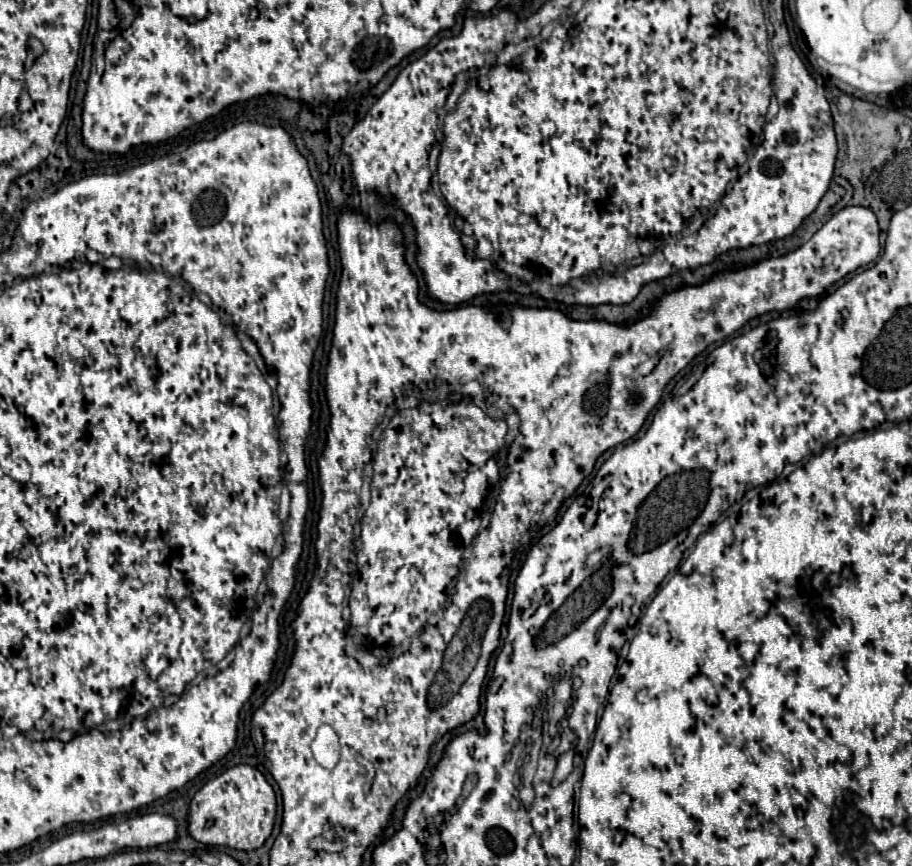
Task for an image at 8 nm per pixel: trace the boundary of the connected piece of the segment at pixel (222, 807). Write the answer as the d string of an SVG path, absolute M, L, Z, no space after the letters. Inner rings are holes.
M239 764L209 780L191 800L189 832L197 842L255 850L271 834L277 816L277 800L267 778L249 764Z

